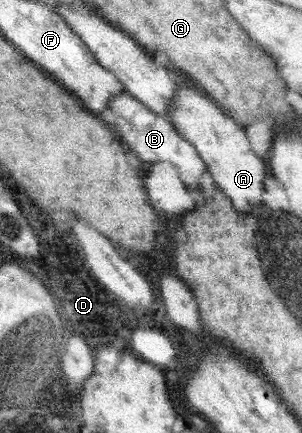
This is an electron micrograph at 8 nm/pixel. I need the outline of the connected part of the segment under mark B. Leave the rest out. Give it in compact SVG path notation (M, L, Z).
M120 93L110 101L110 110L114 113L116 119L112 124L119 133L119 137L129 145L129 149L134 151L142 161L143 165L151 165L153 163L170 163L172 167L177 169L179 178L188 187L188 191L199 197L200 191L200 175L207 171L207 165L203 159L196 154L195 147L187 139L178 133L170 121L155 113L144 102L135 98L132 94Z

